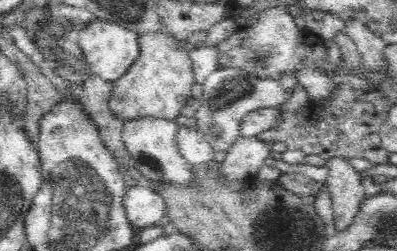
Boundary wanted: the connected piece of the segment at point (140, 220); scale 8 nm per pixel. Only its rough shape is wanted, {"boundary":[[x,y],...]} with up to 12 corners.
{"boundary":[[149,186],[128,187],[123,204],[136,228],[157,225],[167,214]]}

